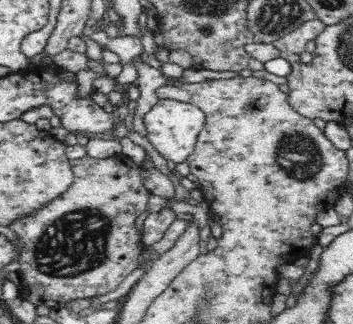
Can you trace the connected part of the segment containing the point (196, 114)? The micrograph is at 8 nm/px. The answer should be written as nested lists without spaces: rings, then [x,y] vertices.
[[[159,99],[143,118],[152,147],[172,163],[184,163],[196,147],[198,134],[206,123],[205,113],[191,103],[176,99]]]

